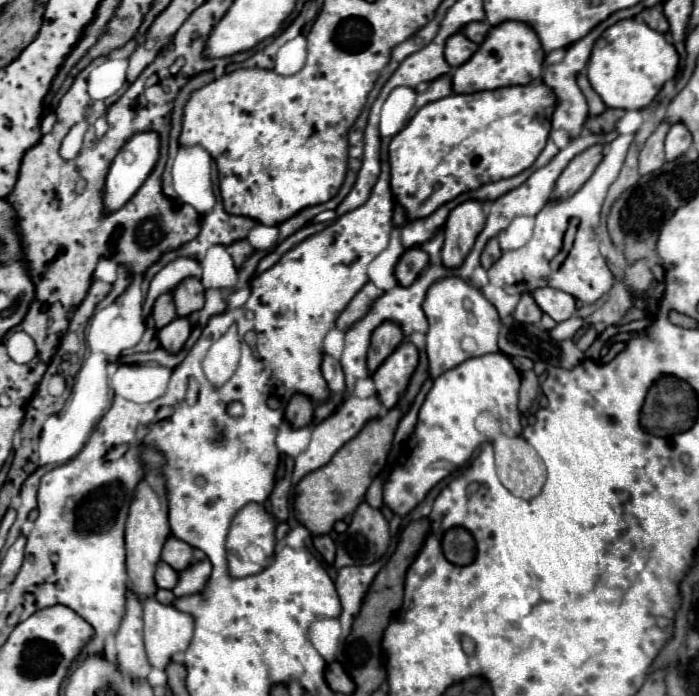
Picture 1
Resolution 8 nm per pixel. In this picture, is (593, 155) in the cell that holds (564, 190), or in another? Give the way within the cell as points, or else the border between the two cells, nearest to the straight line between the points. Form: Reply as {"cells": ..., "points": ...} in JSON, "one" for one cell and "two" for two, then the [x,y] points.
{"cells":"one","points":[[575,177]]}

